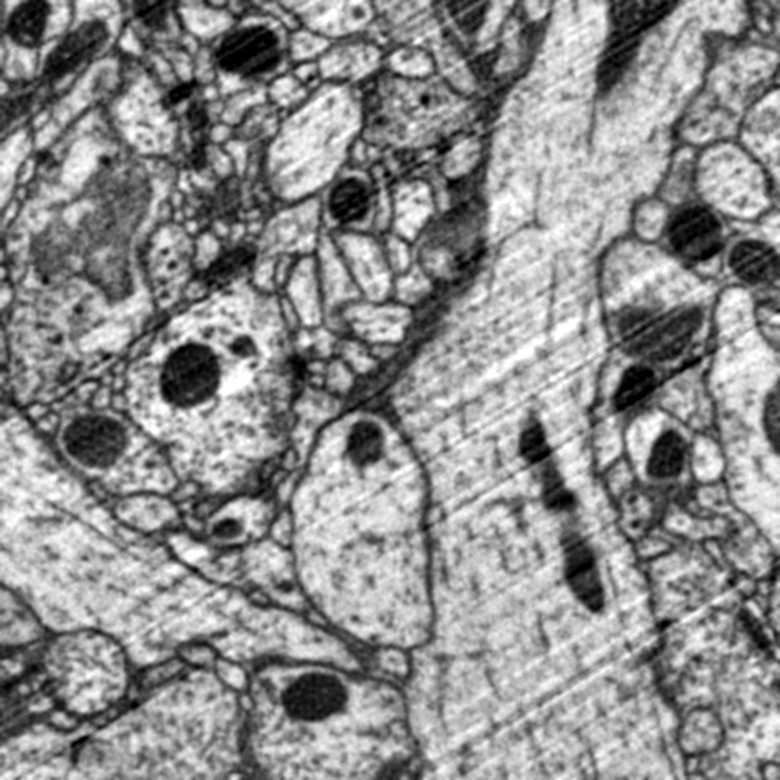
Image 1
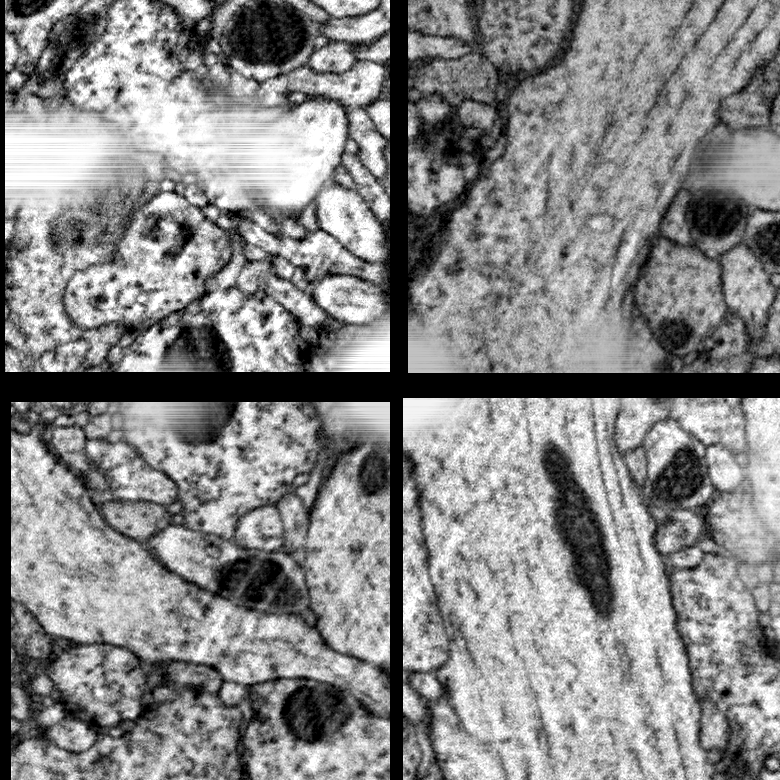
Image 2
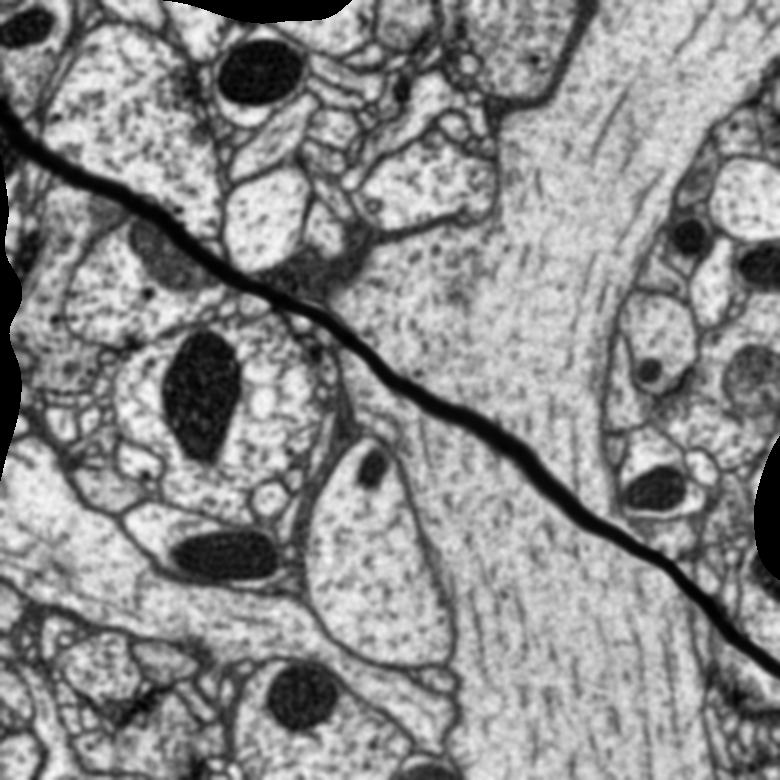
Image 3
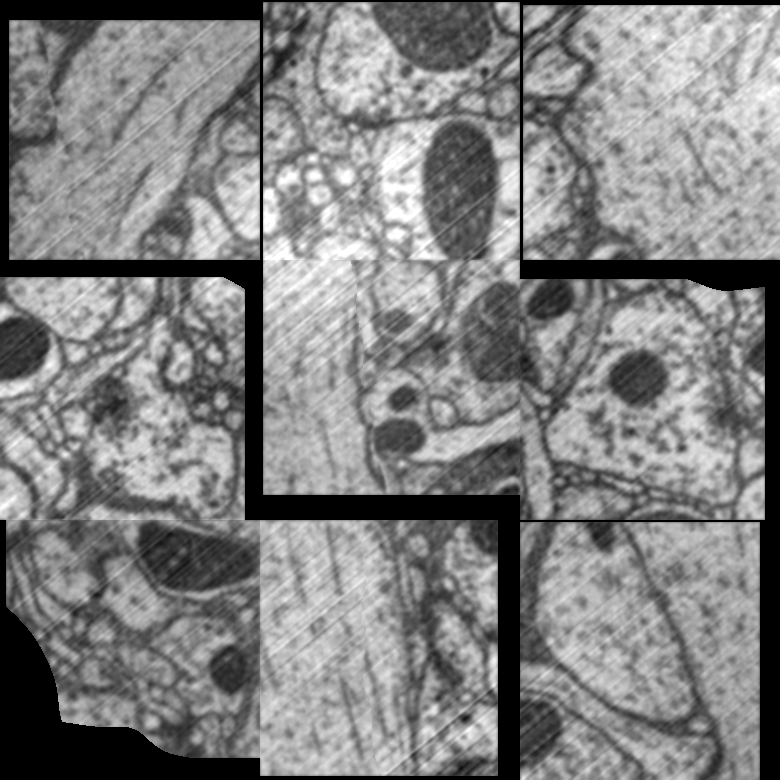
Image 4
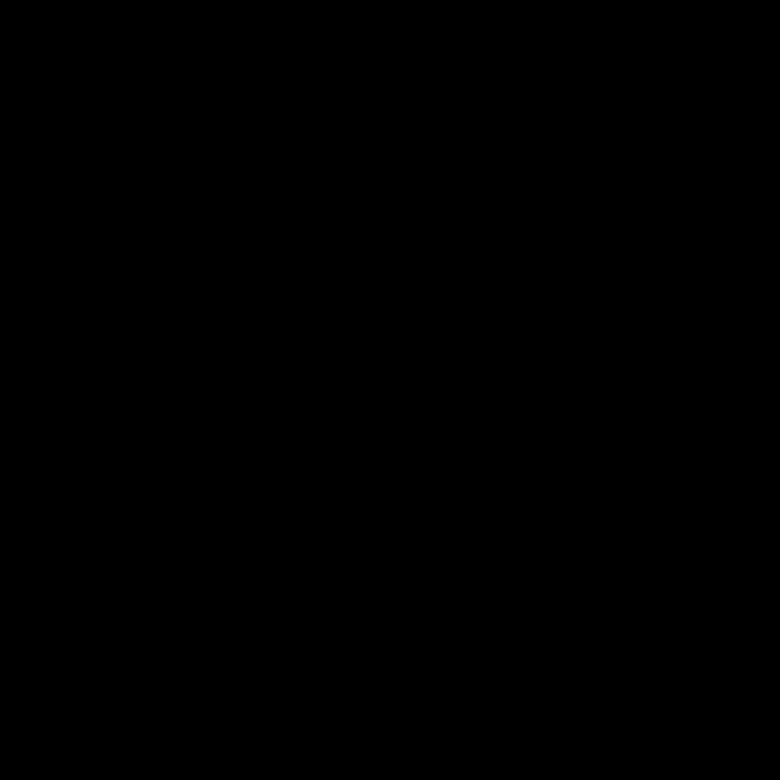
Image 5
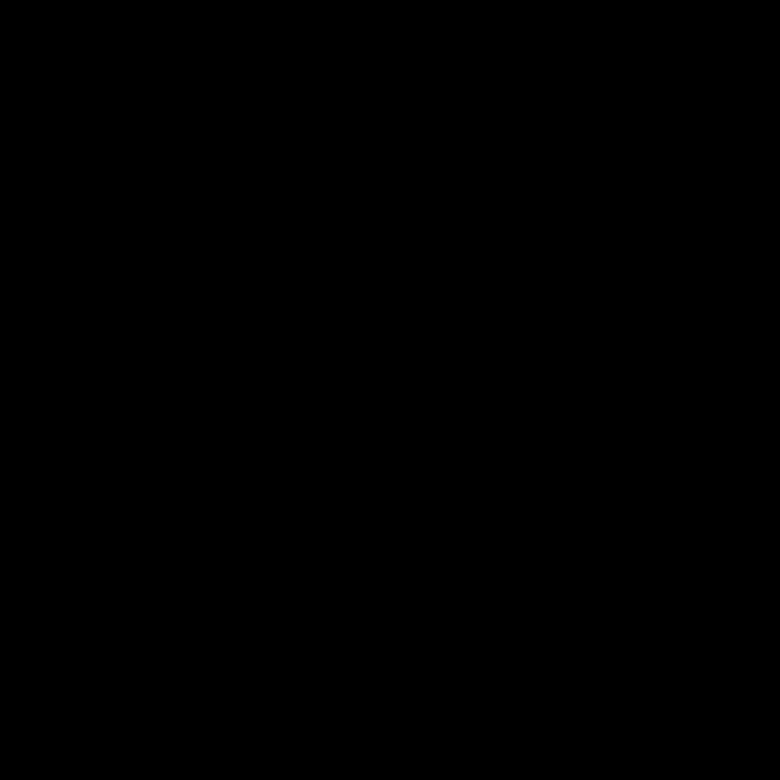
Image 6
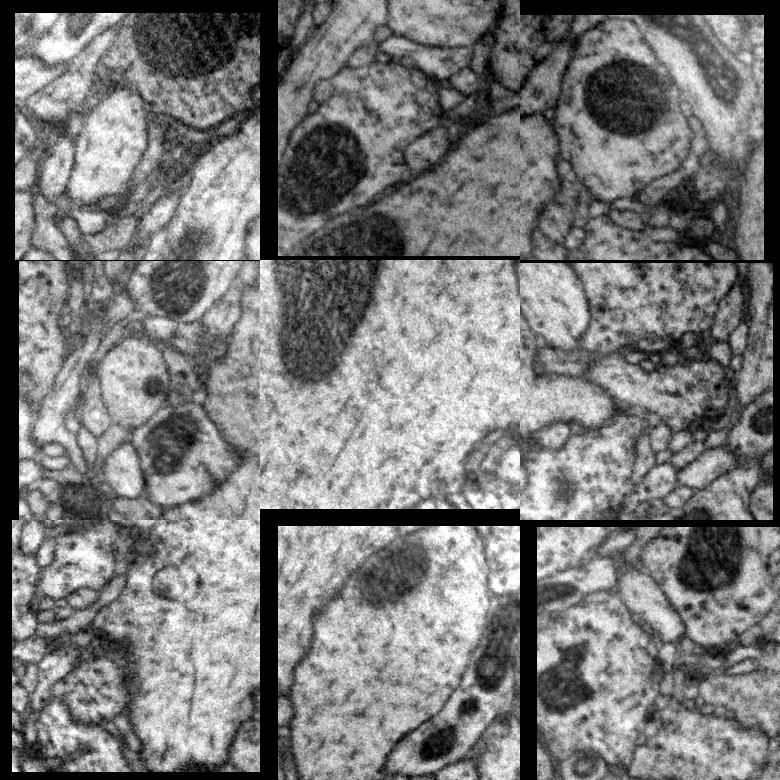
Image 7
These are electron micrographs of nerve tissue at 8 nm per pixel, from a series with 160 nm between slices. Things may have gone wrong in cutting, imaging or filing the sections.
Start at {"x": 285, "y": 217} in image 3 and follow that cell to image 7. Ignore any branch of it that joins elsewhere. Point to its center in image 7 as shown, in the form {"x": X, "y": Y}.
{"x": 547, "y": 292}

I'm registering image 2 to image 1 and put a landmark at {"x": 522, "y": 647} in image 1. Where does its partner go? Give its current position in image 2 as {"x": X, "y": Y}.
{"x": 535, "y": 654}

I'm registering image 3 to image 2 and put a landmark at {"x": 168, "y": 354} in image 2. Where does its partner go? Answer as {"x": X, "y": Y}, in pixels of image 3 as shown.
{"x": 173, "y": 360}

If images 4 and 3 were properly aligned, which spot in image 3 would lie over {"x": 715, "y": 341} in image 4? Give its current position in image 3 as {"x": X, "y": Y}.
{"x": 194, "y": 65}

